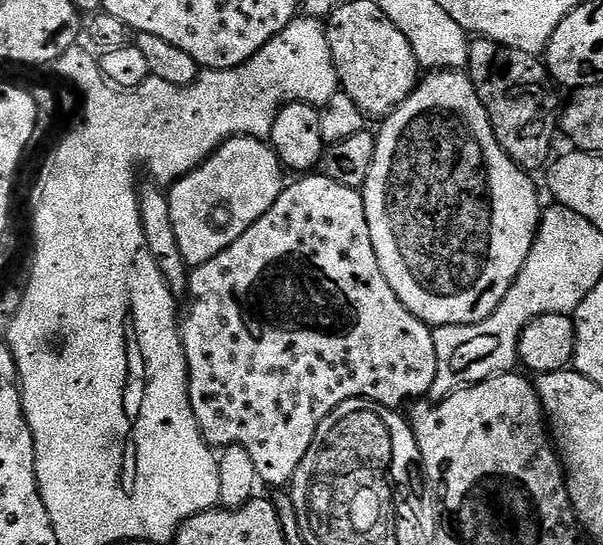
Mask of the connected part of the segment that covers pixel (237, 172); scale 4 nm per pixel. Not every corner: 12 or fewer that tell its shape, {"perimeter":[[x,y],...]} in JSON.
{"perimeter":[[237,136],[171,183],[190,268],[230,248],[286,185],[267,141]]}

